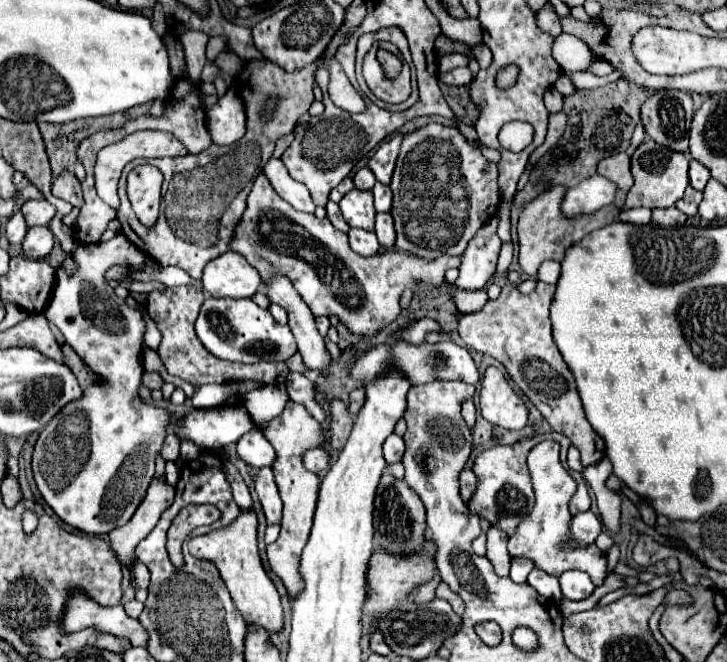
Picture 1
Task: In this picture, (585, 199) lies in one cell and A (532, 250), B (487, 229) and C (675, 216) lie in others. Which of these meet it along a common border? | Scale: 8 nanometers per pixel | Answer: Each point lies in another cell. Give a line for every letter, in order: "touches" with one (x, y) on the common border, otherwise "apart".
A: touches (579, 215)
B: apart
C: apart

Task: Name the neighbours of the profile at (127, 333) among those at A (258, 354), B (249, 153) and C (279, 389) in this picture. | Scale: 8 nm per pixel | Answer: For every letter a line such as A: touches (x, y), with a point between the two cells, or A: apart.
A: apart
B: touches (125, 237)
C: touches (251, 412)

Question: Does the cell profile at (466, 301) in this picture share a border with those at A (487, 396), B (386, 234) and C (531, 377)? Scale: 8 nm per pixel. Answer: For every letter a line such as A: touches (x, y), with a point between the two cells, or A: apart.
A: apart
B: apart
C: touches (474, 312)

